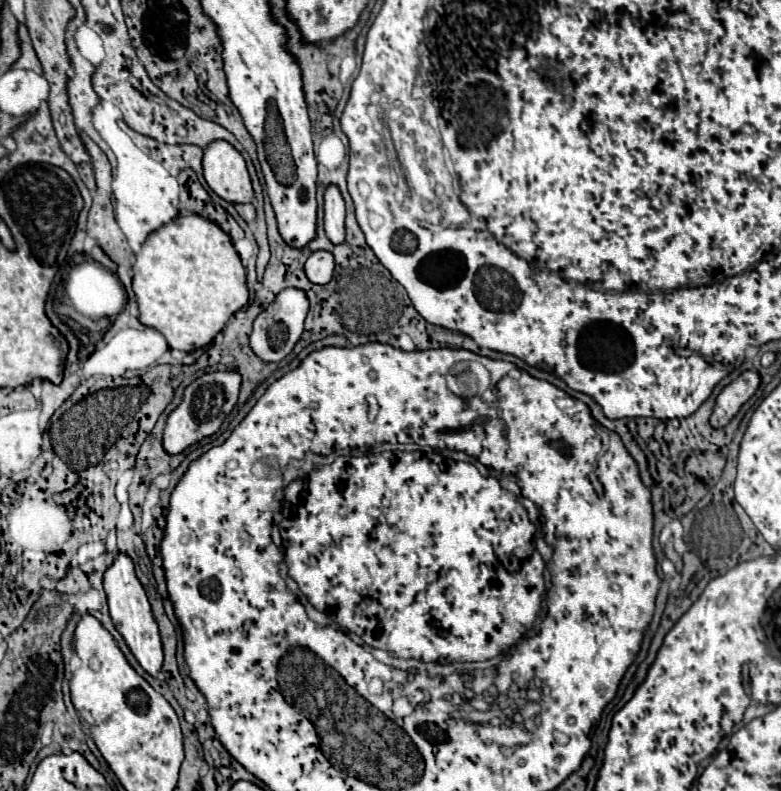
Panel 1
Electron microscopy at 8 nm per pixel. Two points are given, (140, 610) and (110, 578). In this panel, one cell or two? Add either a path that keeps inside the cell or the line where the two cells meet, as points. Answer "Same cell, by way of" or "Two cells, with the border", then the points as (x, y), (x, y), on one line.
Same cell, by way of (124, 594)

